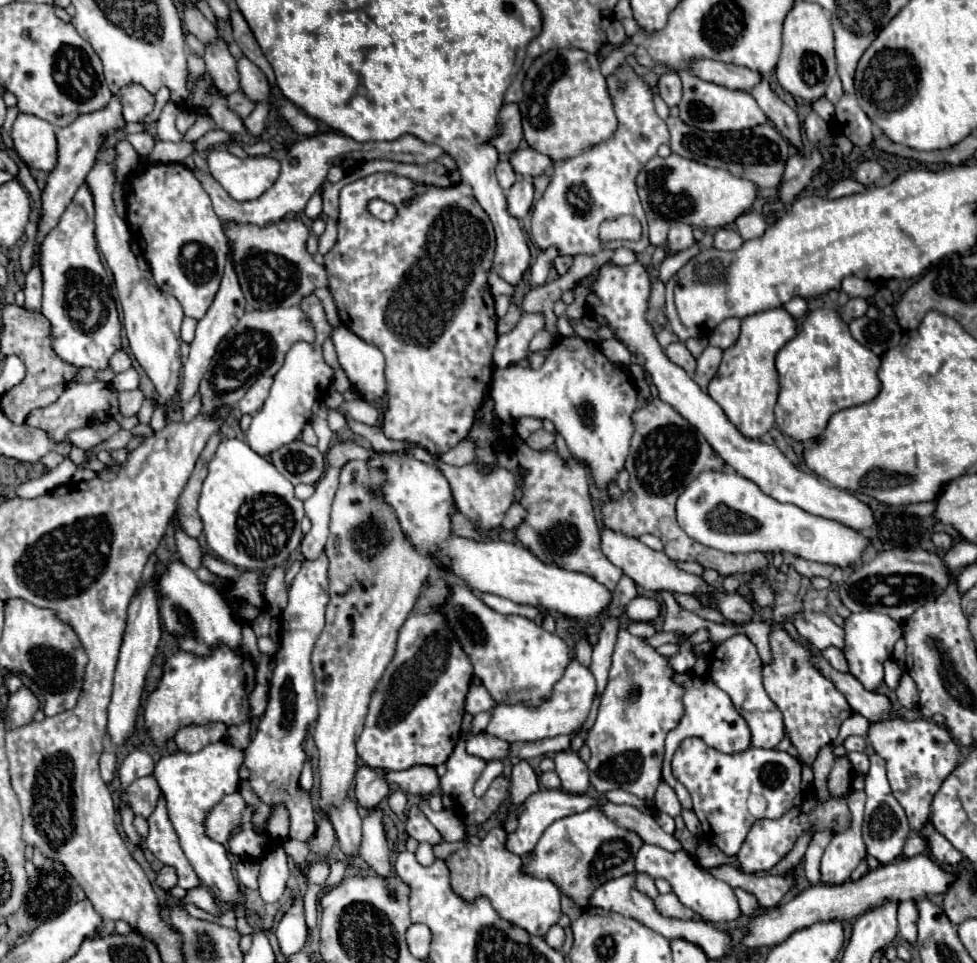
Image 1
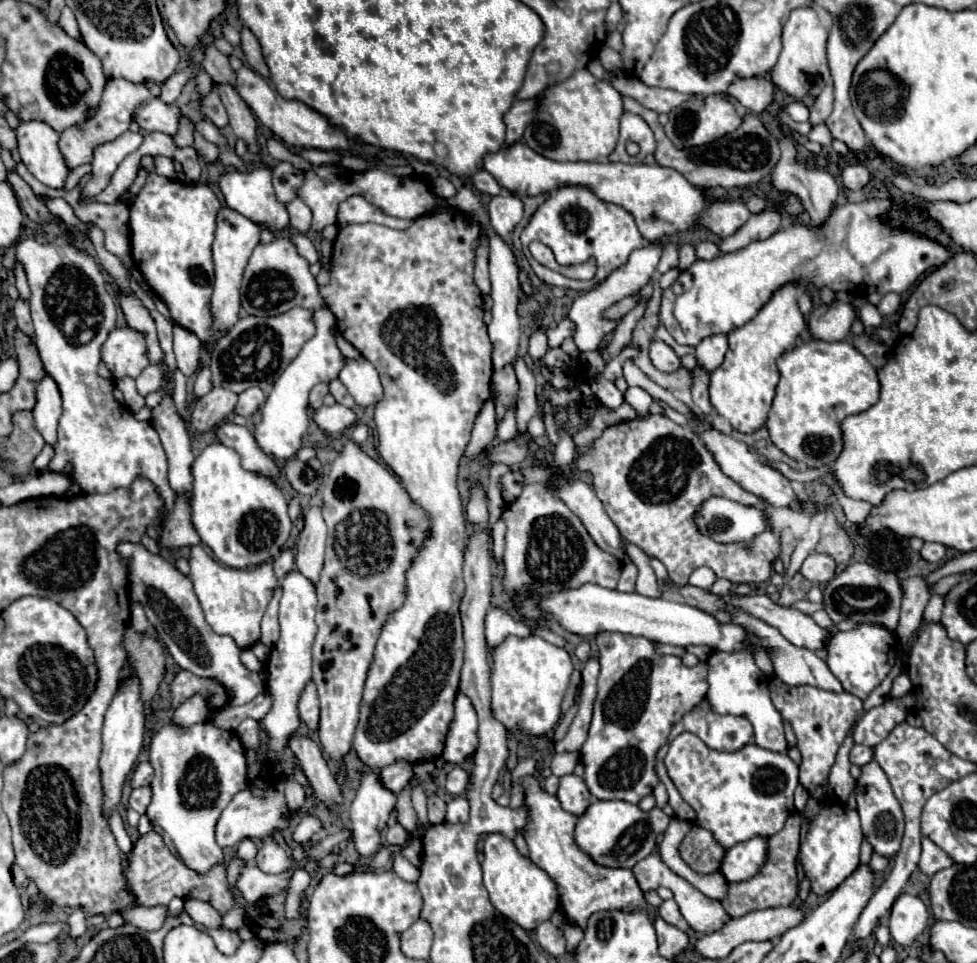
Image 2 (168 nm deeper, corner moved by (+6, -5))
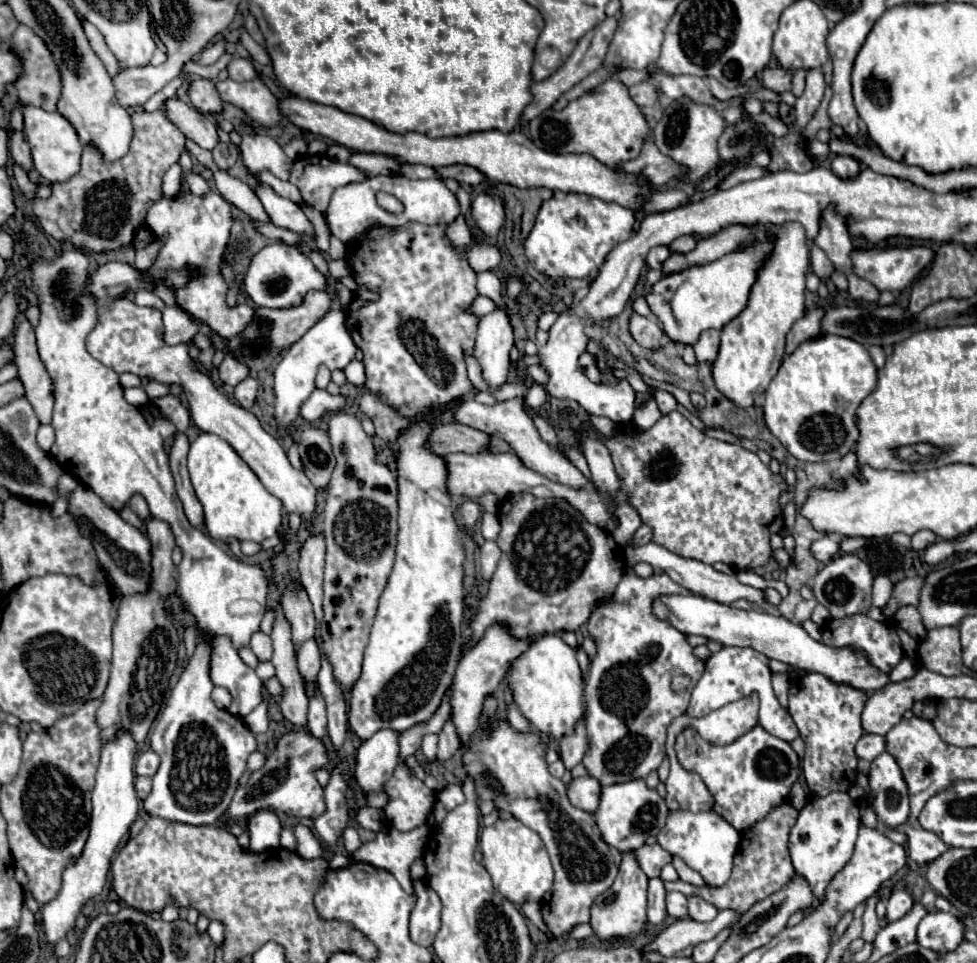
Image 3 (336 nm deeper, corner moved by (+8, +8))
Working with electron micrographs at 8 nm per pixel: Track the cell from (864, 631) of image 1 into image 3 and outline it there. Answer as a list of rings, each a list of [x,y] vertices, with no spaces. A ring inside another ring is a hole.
[[[862,613],[850,615],[846,619],[832,619],[822,631],[822,643],[828,647],[856,649],[870,661],[870,665],[874,665],[882,673],[890,673],[900,663],[900,659],[904,657],[904,651],[902,651],[902,645],[900,645],[900,639],[898,639],[894,627],[890,623],[874,621]]]

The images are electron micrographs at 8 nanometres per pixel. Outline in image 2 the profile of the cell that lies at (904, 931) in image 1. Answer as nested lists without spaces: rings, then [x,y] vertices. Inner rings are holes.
[[[900,894],[892,906],[888,922],[892,938],[902,946],[910,946],[926,926],[928,926],[928,910],[924,902],[918,896]]]

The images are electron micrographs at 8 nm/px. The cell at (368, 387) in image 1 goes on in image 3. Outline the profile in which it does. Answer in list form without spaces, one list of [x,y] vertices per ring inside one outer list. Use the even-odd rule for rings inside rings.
[[[352,359],[346,369],[344,369],[344,375],[348,379],[348,383],[356,385],[356,387],[362,387],[366,383],[366,367],[364,367],[364,361],[358,361],[358,359]]]

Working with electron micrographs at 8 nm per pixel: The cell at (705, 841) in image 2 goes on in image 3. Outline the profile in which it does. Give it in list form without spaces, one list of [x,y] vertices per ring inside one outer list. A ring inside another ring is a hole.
[[[670,811],[666,825],[658,833],[658,843],[670,855],[682,857],[688,867],[696,869],[704,877],[706,885],[718,887],[718,885],[724,885],[730,877],[732,859],[734,859],[734,855],[738,851],[738,843],[740,843],[740,833],[714,811],[700,811],[700,813]]]

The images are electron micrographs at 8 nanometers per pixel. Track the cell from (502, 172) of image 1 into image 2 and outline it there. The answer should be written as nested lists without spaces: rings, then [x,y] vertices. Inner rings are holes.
[[[484,170],[474,172],[474,174],[470,176],[470,184],[472,184],[478,192],[482,192],[482,194],[488,194],[488,196],[500,194],[500,186],[498,186],[496,180],[494,180],[488,172],[484,172]]]

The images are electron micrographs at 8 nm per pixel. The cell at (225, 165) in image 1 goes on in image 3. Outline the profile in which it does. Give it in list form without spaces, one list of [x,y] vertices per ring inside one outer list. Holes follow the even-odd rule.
[[[258,183],[254,193],[260,199],[260,203],[264,205],[264,211],[268,213],[268,217],[270,217],[270,221],[274,225],[290,229],[290,231],[296,231],[302,237],[304,235],[314,237],[314,229],[312,229],[310,221],[306,219],[306,215],[302,213],[300,205],[296,205],[290,199],[280,197],[270,185],[264,185],[264,183]]]

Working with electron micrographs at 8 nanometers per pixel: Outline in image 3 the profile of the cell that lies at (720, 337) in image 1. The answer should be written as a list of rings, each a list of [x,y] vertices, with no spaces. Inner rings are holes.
[[[708,329],[708,331],[702,331],[698,343],[694,345],[694,351],[696,351],[696,359],[698,363],[712,363],[718,355],[718,345],[720,345],[720,331],[718,329]]]

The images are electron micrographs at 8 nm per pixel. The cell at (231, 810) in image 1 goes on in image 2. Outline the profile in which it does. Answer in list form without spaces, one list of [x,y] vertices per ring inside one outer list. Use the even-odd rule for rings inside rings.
[[[276,782],[274,786],[270,786],[266,790],[266,796],[254,796],[250,792],[250,788],[238,792],[232,802],[228,804],[228,808],[222,812],[218,826],[216,826],[216,842],[226,848],[226,846],[236,846],[238,842],[242,842],[244,838],[264,838],[268,834],[272,834],[272,830],[284,830],[290,826],[294,818],[294,812],[288,808],[286,798],[284,798],[284,782]]]

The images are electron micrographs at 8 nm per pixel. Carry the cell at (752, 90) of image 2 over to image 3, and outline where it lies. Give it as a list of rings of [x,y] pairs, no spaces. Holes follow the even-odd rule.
[[[766,67],[764,71],[758,73],[758,83],[770,91],[776,91],[776,93],[784,93],[784,91],[790,91],[790,71],[782,69],[782,67],[776,67],[776,69],[770,69]]]

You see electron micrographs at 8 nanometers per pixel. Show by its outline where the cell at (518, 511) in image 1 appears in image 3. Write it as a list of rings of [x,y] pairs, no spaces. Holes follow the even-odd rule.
[[[484,543],[480,547],[480,565],[482,565],[482,575],[486,581],[490,581],[492,573],[496,571],[496,565],[500,561],[500,547],[496,543]]]

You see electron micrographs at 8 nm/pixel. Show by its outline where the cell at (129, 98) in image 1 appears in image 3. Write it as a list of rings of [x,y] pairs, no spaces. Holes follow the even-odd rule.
[[[170,97],[166,99],[160,109],[166,113],[166,117],[192,141],[196,141],[204,149],[214,149],[218,143],[216,125],[200,111],[196,111],[190,103]]]

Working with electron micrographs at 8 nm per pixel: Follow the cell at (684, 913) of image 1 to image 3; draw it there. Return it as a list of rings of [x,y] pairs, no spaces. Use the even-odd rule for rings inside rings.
[[[668,893],[666,895],[666,907],[668,907],[668,915],[674,919],[684,919],[688,915],[686,897],[682,893]]]

